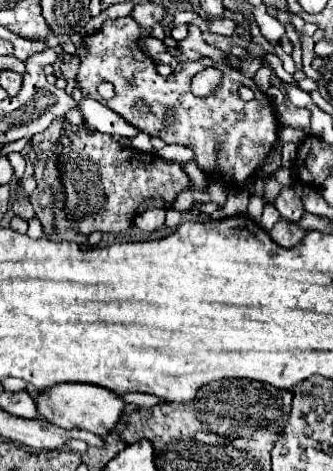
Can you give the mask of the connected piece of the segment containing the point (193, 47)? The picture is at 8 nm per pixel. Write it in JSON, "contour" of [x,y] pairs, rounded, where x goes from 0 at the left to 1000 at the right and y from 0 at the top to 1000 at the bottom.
{"contour":[[[571,53],[565,79],[535,91],[535,104],[547,108],[547,117],[535,121],[535,130],[595,125],[595,121],[613,121],[613,117],[619,121],[637,121],[655,134],[667,134],[667,130],[685,125],[685,113],[667,113],[667,108],[655,108],[655,104],[643,104],[643,100],[631,100],[631,96],[613,91],[607,70],[601,70],[601,62],[589,53]]]}

